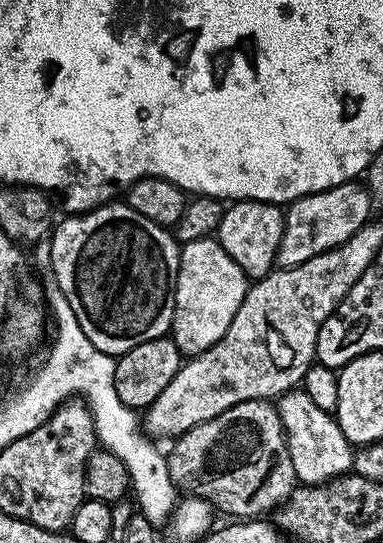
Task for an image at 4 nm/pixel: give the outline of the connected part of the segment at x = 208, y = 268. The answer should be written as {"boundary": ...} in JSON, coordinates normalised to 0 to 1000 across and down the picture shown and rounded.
{"boundary":[[[561,436],[496,442],[470,453],[444,621],[473,654],[538,648],[590,619],[590,604],[601,604],[611,575],[632,567],[650,525],[653,514],[637,506],[632,494],[621,494],[621,486],[611,486],[611,479],[601,479],[590,457],[580,457]]]}

